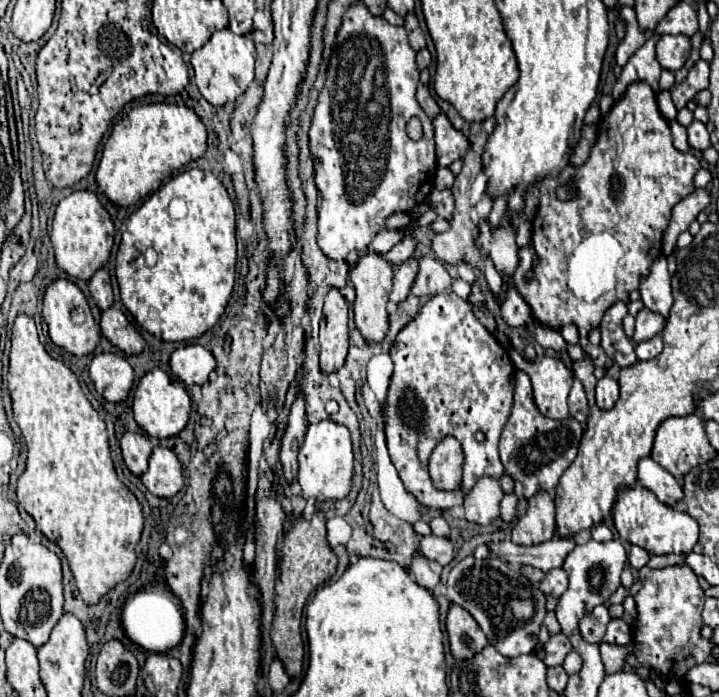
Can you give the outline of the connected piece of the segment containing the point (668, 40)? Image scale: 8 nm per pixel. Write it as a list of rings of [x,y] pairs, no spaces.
[[[684,34],[678,36],[660,36],[656,42],[656,58],[666,70],[680,70],[690,56],[690,38]]]

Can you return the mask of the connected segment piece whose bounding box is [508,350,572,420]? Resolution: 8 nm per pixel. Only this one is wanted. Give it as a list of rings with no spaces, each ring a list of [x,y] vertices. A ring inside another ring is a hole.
[[[508,350],[514,366],[532,378],[534,400],[542,414],[554,420],[568,418],[568,392],[572,388],[572,370],[554,356],[544,356],[538,362],[524,360],[516,350]]]

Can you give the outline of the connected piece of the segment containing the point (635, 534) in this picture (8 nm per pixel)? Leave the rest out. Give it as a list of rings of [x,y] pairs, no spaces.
[[[634,484],[630,488],[618,488],[612,516],[620,538],[648,550],[650,554],[690,552],[698,542],[698,522],[692,516],[662,504],[654,496],[654,492],[650,492],[640,484]]]

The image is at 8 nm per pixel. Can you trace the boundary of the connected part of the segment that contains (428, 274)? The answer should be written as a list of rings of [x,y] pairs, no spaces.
[[[424,256],[420,258],[420,272],[412,286],[412,294],[414,296],[436,296],[444,292],[446,288],[450,288],[454,280],[456,278],[450,274],[450,270],[442,262],[430,256]]]

